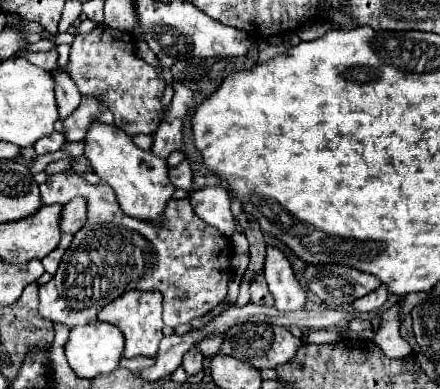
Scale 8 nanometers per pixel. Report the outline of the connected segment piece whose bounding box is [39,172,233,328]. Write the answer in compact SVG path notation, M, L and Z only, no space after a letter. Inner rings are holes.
M53 174L45 184L41 184L41 198L45 204L67 204L69 200L83 196L87 200L87 222L85 226L73 236L71 246L65 250L63 260L55 276L39 288L39 302L41 302L41 318L65 324L67 328L93 324L97 322L97 314L103 306L119 298L129 290L159 290L163 294L163 322L171 328L181 324L189 324L193 318L199 318L213 310L217 302L221 302L227 294L227 282L231 278L229 254L233 252L227 238L221 232L205 226L191 210L189 200L169 200L163 212L161 224L153 224L147 220L139 220L127 216L115 198L115 192L109 184L87 184L77 174Z

